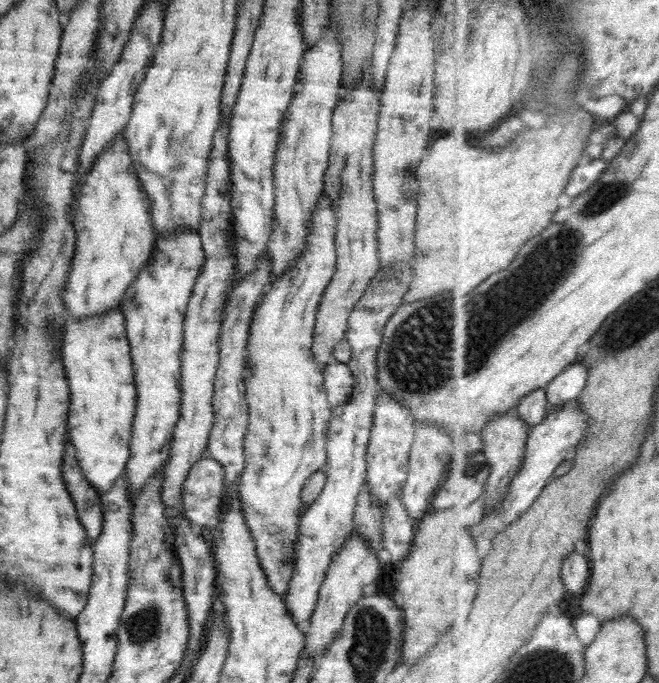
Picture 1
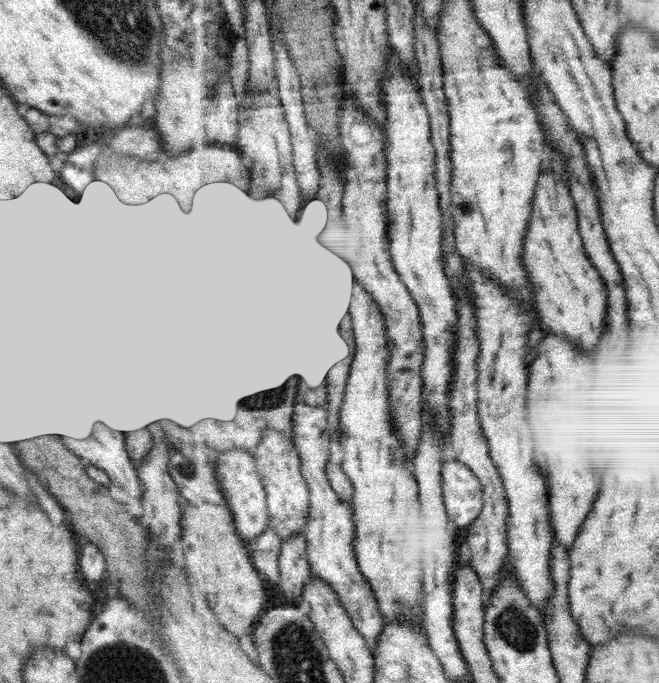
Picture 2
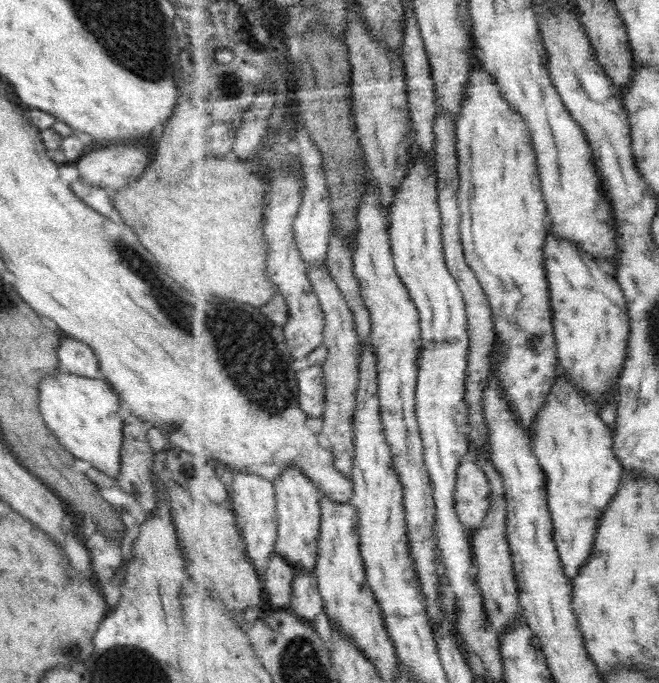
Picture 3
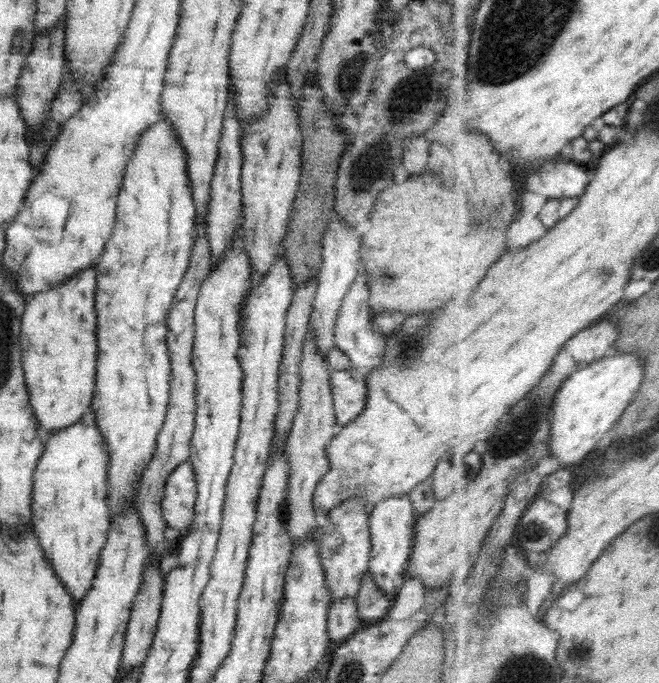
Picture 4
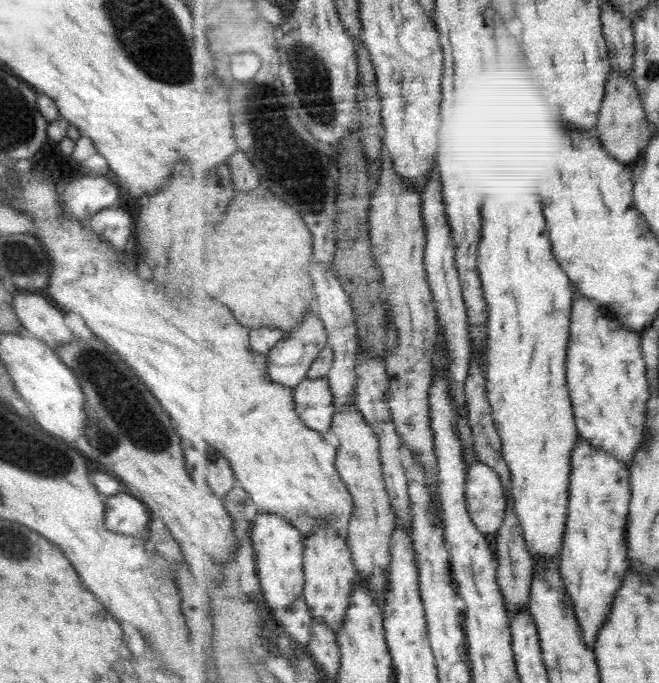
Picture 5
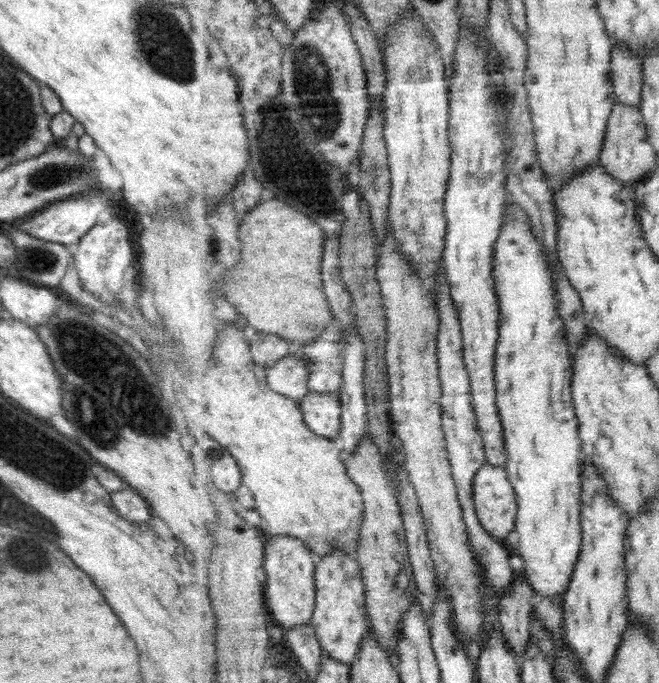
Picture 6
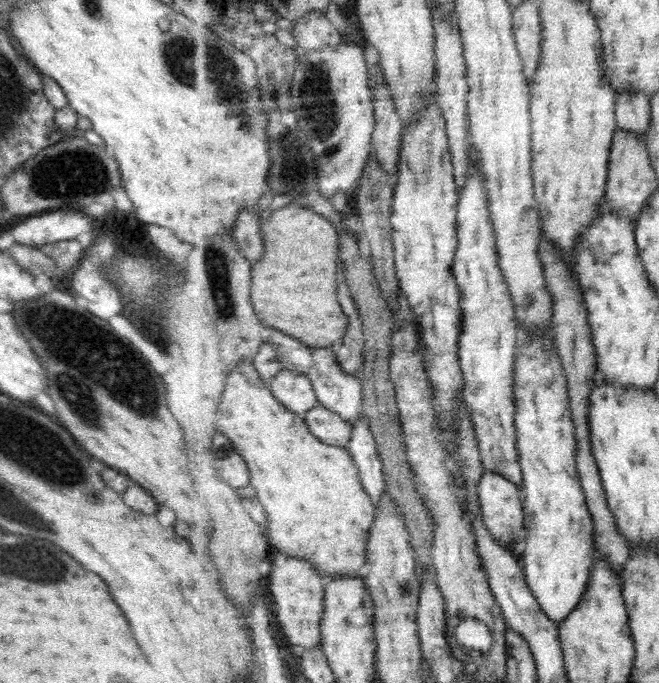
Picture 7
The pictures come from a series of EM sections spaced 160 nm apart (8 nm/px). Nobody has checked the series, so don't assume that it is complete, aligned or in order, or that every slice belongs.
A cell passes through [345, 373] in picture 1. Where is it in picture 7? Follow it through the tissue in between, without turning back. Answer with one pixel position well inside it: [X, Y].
[328, 426]

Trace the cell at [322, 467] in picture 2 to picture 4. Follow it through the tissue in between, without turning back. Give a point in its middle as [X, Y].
[298, 642]

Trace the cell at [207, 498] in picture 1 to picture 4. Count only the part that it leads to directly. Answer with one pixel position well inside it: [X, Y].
[176, 504]

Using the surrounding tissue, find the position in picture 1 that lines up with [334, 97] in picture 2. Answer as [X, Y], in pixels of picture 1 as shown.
[324, 97]

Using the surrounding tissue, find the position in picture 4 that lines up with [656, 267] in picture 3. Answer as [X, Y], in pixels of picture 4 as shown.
[2, 267]

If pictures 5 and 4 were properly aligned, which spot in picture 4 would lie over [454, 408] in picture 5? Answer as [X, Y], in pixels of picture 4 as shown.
[204, 408]

